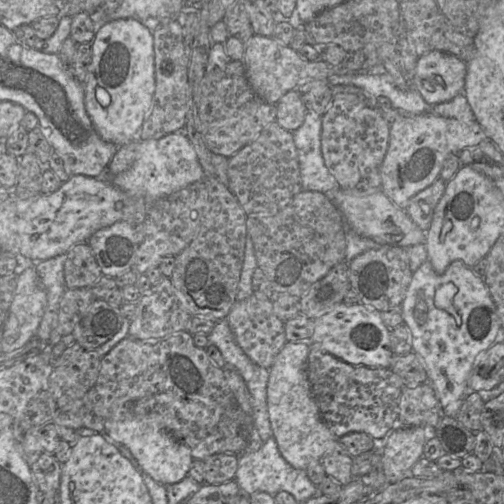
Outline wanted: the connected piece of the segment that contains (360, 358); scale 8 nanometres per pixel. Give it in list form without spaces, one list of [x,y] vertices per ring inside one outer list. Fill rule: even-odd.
[[[342,302],[314,319],[312,342],[354,367],[390,368],[394,356],[390,329],[384,324],[380,312],[362,303],[348,305]]]

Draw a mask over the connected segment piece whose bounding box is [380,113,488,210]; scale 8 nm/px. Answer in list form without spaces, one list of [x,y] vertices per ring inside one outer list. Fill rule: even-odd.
[[[432,113],[404,115],[390,124],[389,144],[380,167],[381,190],[393,203],[406,210],[410,199],[440,177],[446,158],[452,153],[488,140],[477,122],[463,123]]]

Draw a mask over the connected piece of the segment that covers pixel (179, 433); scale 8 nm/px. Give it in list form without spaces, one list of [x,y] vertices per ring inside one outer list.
[[[180,331],[158,340],[138,340],[127,337],[101,358],[95,385],[85,394],[77,413],[84,428],[105,432],[108,420],[125,416],[155,418],[179,441],[186,444],[194,459],[205,460],[216,453],[241,454],[252,436],[252,421],[238,404],[222,368],[216,366],[204,348],[194,344],[193,335]]]

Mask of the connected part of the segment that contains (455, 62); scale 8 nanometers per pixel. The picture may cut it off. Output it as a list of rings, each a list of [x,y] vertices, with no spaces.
[[[433,50],[419,57],[413,87],[429,105],[447,102],[462,93],[467,73],[466,61]]]

